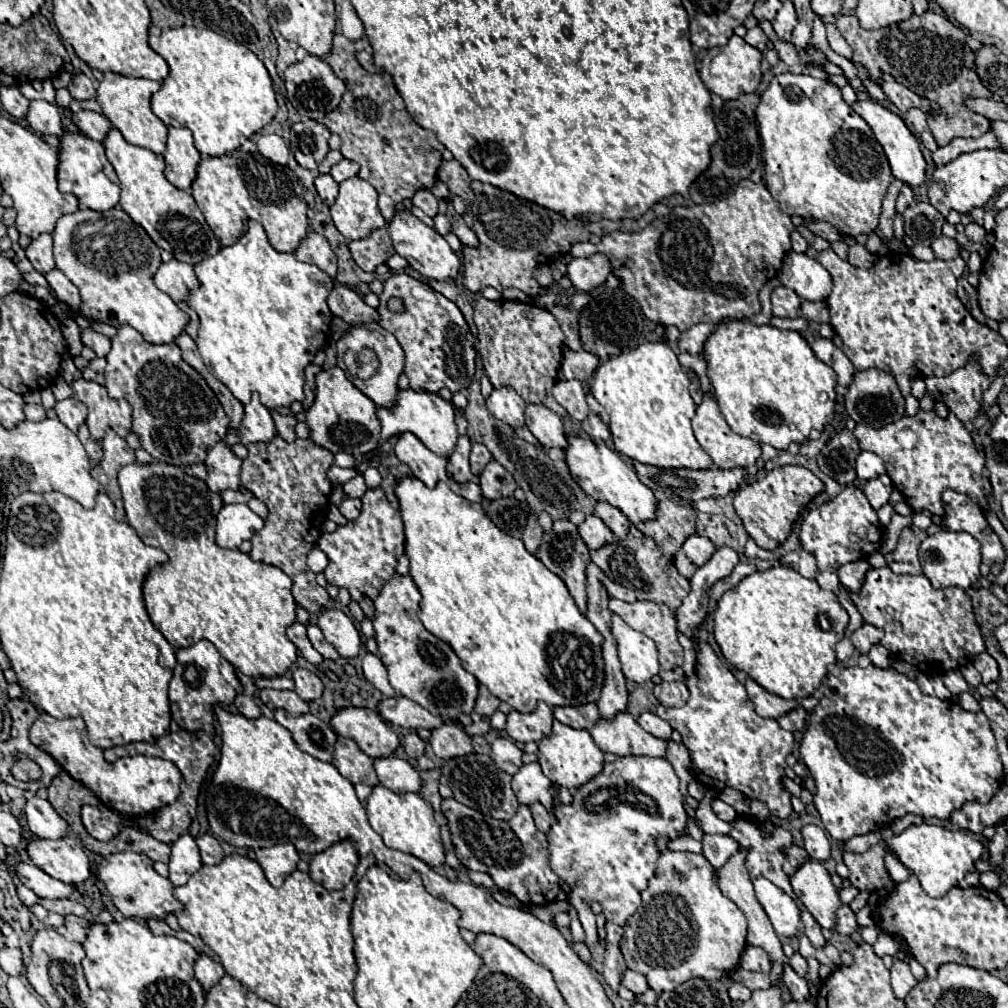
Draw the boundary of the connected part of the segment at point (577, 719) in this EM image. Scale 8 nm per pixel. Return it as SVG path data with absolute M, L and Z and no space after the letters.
M583 704L575 708L553 708L553 714L561 724L585 730L589 730L599 720L599 710L595 704Z

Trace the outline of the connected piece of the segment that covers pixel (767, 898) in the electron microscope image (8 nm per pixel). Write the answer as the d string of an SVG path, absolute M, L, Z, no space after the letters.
M767 878L753 880L755 896L779 936L795 936L801 928L801 910L791 896Z

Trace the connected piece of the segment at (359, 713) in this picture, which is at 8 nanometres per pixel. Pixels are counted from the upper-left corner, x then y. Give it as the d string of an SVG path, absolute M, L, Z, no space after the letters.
M345 708L331 718L331 726L339 736L353 738L371 758L393 756L399 748L399 736L377 712L367 708Z

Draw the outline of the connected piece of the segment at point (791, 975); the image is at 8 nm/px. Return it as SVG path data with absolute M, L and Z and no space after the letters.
M783 964L783 976L781 976L783 984L791 990L793 1000L805 1000L809 996L809 986L807 980L801 978L789 964Z

